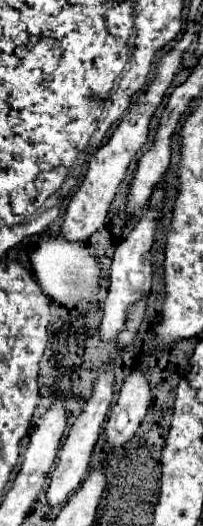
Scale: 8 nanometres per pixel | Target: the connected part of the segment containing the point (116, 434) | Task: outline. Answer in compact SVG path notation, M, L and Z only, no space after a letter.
M133 372L125 380L119 392L119 400L117 404L113 404L105 424L105 438L111 448L123 448L135 436L141 420L147 414L149 404L149 384L141 372Z

